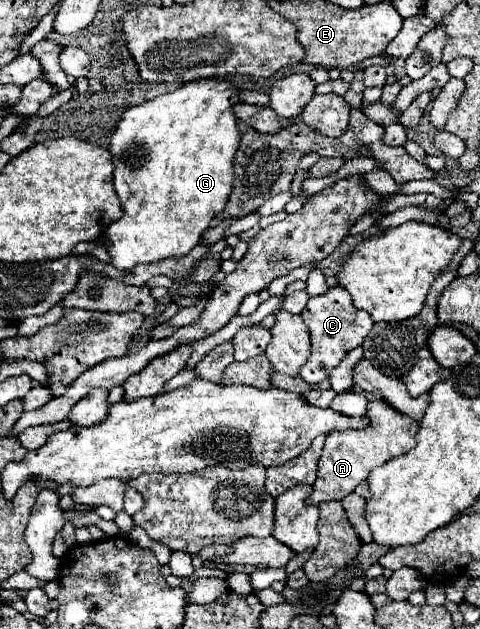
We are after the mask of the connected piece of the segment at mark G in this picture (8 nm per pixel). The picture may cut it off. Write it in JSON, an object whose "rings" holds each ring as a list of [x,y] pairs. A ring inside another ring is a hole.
{"rings":[[[200,80],[124,112],[108,148],[116,166],[114,190],[122,204],[122,218],[104,230],[106,252],[114,268],[130,272],[138,264],[148,266],[172,256],[186,256],[210,220],[224,210],[232,190],[232,160],[238,150],[236,116],[230,110],[236,102],[236,86],[218,80]]]}

